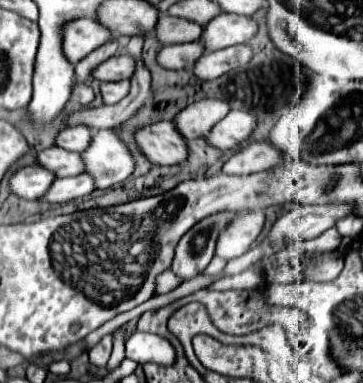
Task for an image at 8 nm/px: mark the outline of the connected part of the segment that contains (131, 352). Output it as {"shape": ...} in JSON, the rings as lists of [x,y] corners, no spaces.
{"shape":[[[136,331],[125,343],[125,357],[140,365],[144,365],[144,363],[172,365],[176,361],[176,351],[160,335]]]}

